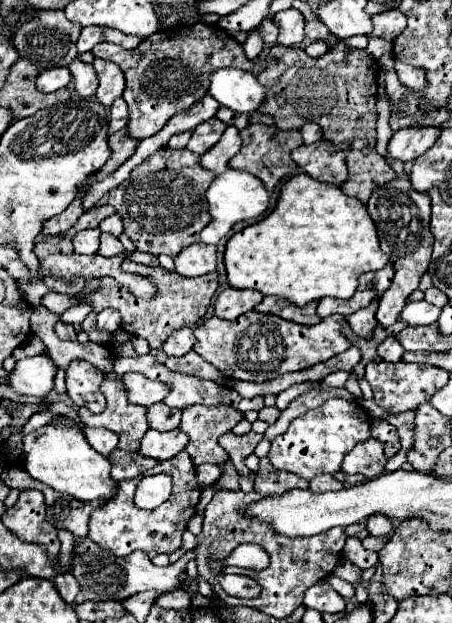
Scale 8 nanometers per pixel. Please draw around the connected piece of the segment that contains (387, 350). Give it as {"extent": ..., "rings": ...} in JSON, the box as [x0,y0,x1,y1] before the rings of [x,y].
{"extent":[378,337,404,361],"rings":[[[386,337],[386,339],[380,343],[380,347],[378,347],[378,355],[380,355],[382,359],[386,359],[386,361],[400,361],[400,359],[402,359],[402,353],[404,353],[404,349],[402,349],[402,345],[398,343],[396,337]]]}

